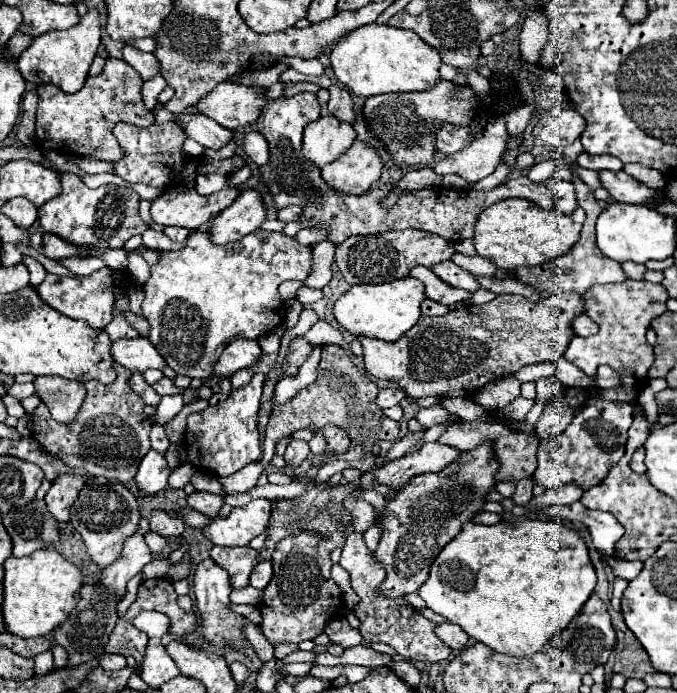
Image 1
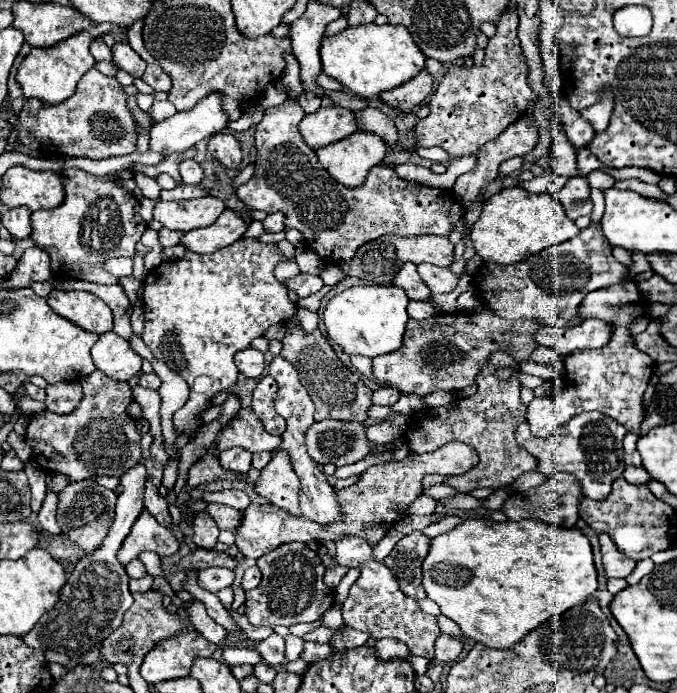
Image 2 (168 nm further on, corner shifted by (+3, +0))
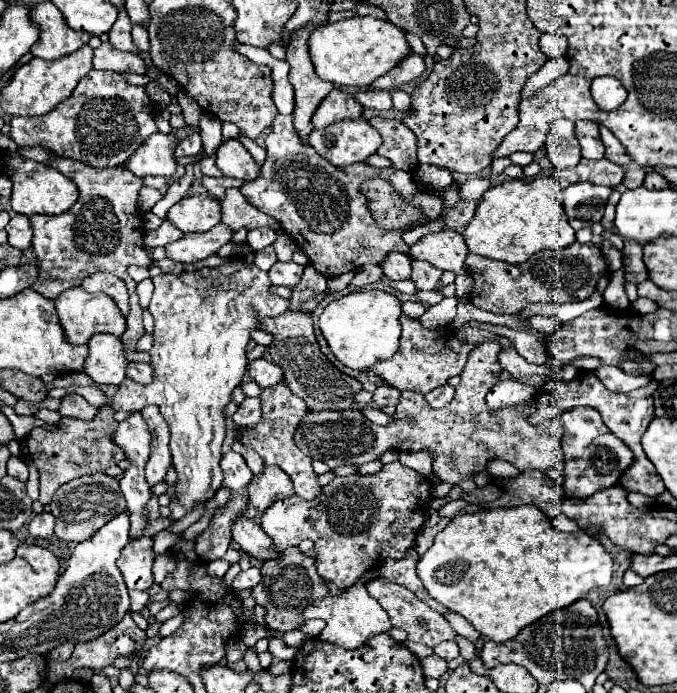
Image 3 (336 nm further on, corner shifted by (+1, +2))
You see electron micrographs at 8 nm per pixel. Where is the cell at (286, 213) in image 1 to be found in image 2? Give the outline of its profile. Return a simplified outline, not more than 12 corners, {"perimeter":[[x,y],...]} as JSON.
{"perimeter":[[284,213],[262,221],[266,231],[284,231]]}

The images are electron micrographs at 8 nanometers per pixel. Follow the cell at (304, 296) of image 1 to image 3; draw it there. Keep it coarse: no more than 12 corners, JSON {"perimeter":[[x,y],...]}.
{"perimeter":[[276,261],[268,271],[274,285],[294,287],[304,267]]}

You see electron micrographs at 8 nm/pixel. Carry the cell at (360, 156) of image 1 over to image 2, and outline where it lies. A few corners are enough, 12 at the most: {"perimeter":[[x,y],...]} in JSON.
{"perimeter":[[356,131],[318,149],[332,179],[354,189],[382,163],[386,143]]}

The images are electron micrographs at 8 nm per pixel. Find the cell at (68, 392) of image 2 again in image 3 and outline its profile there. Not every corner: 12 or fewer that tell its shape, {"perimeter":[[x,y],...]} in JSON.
{"perimeter":[[80,395],[62,399],[60,415],[92,421],[98,409]]}

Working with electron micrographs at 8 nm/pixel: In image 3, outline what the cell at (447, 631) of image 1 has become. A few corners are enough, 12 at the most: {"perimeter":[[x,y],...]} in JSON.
{"perimeter":[[456,641],[434,647],[434,655],[452,661],[460,655]]}

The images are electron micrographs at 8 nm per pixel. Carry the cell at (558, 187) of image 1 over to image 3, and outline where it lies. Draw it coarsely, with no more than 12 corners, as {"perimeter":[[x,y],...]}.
{"perimeter":[[566,187],[570,225],[578,231],[600,223],[610,187]]}

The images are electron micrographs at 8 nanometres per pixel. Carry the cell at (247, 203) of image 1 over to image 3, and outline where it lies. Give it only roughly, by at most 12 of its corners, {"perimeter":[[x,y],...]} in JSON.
{"perimeter":[[226,225],[184,235],[166,247],[176,263],[196,263],[232,239]]}

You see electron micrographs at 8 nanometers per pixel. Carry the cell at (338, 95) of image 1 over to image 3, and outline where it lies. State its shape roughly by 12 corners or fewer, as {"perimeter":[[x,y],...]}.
{"perimeter":[[370,119],[382,135],[376,153],[394,169],[418,165],[414,133],[396,119]]}

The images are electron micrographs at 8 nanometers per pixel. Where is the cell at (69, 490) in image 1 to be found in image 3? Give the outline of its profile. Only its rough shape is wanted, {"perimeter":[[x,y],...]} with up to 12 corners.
{"perimeter":[[50,511],[34,515],[28,525],[32,537],[42,539],[54,533]]}

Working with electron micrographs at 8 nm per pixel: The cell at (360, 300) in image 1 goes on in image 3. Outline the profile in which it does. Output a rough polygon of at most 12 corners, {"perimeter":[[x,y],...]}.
{"perimeter":[[354,291],[318,327],[356,371],[398,351],[396,295]]}

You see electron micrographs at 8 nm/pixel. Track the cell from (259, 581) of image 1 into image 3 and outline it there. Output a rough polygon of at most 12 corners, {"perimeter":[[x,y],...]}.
{"perimeter":[[248,567],[234,577],[232,587],[252,589],[262,579],[258,567]]}

